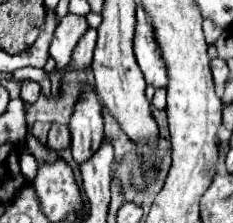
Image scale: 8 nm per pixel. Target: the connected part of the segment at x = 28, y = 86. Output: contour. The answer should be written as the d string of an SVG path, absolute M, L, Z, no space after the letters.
M24 79L22 81L22 93L20 93L20 97L22 97L22 101L28 105L28 103L34 103L36 99L38 99L38 95L40 95L40 85L36 83L36 81L32 81L32 79Z

